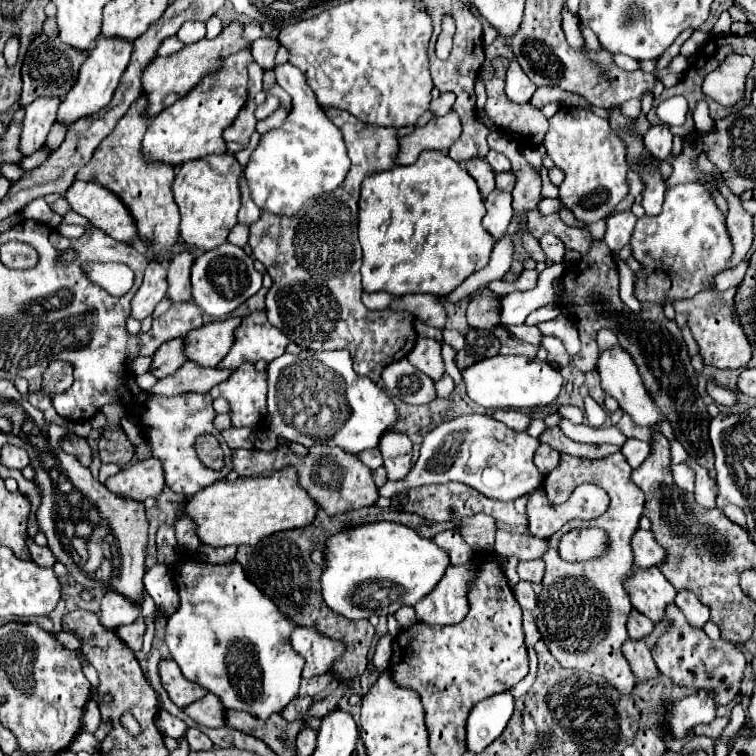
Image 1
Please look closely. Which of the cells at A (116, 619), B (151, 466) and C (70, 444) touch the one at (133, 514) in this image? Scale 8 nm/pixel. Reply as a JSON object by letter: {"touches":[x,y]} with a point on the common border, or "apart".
{"A":{"touches":[126,598]},"B":{"touches":[120,495]},"C":{"touches":[71,453]}}

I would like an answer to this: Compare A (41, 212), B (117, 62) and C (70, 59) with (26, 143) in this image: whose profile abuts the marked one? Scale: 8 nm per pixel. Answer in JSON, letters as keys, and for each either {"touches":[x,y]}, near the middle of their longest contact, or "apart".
{"A":"apart","B":{"touches":[57,110]},"C":{"touches":[44,97]}}

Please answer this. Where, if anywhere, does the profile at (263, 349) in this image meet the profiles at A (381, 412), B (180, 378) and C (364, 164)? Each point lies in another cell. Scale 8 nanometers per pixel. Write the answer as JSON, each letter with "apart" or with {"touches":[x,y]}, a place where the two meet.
{"A":{"touches":[276,357]},"B":{"touches":[224,368]},"C":{"touches":[276,327]}}

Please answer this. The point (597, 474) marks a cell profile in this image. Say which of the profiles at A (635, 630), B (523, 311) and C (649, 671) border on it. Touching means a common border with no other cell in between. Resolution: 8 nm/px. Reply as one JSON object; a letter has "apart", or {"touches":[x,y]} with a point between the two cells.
{"A":{"touches":[627,623]},"B":"apart","C":{"touches":[628,661]}}

